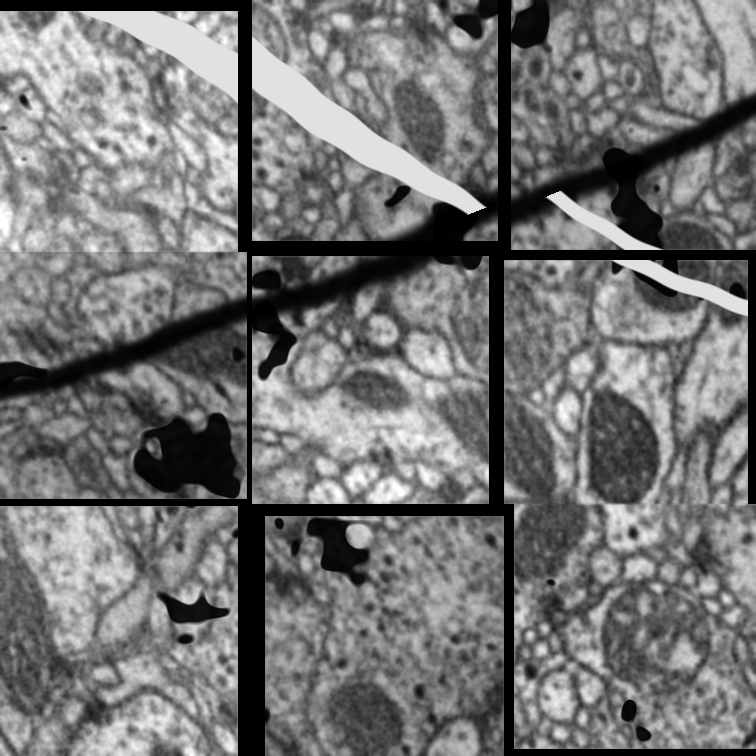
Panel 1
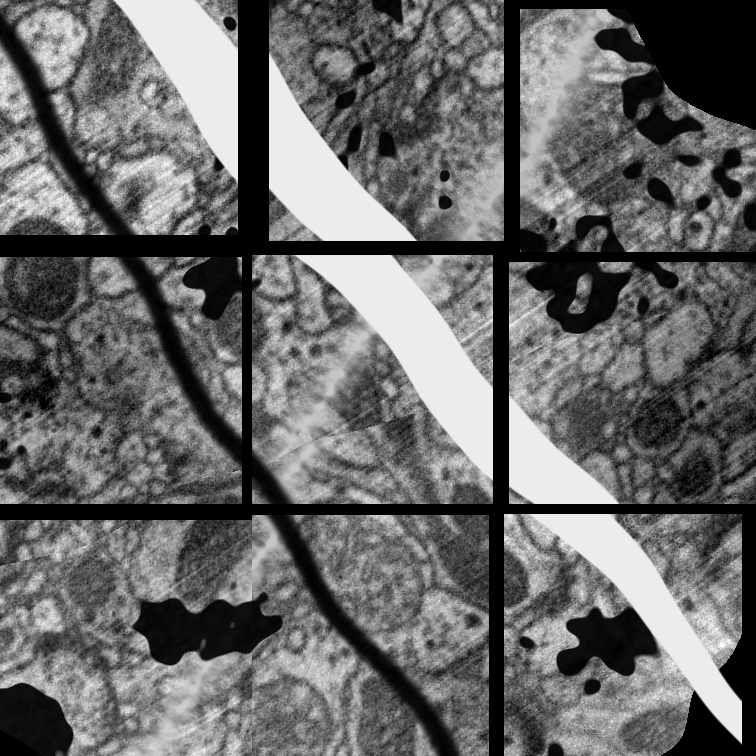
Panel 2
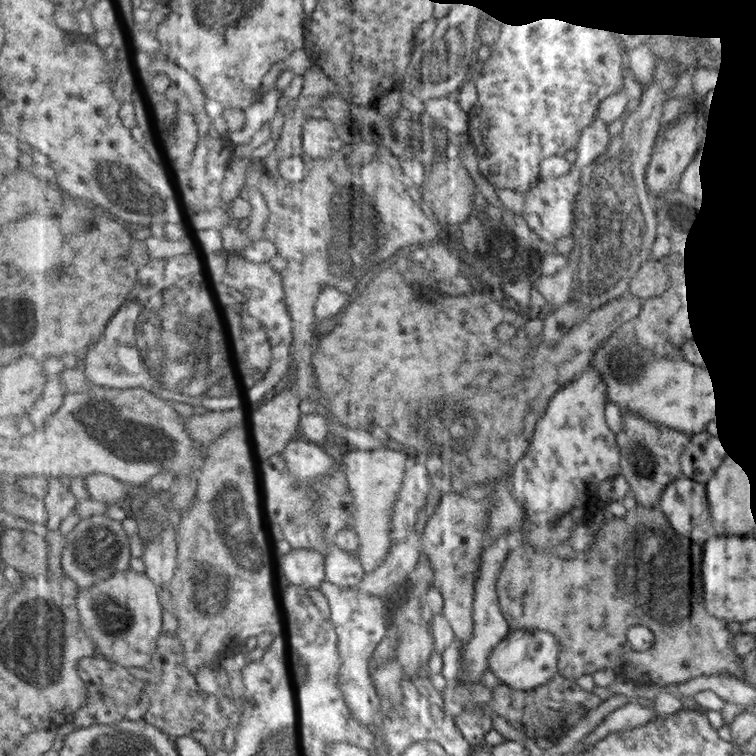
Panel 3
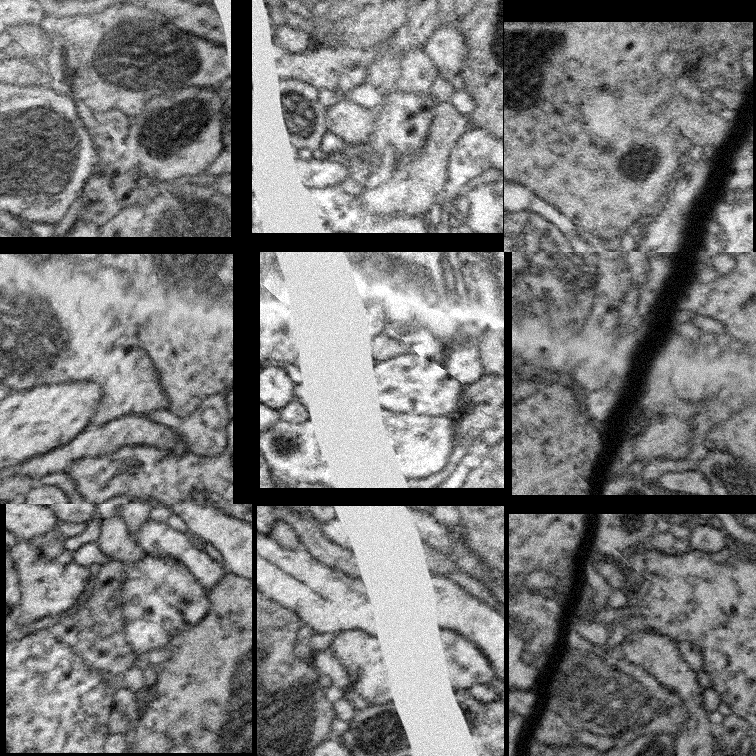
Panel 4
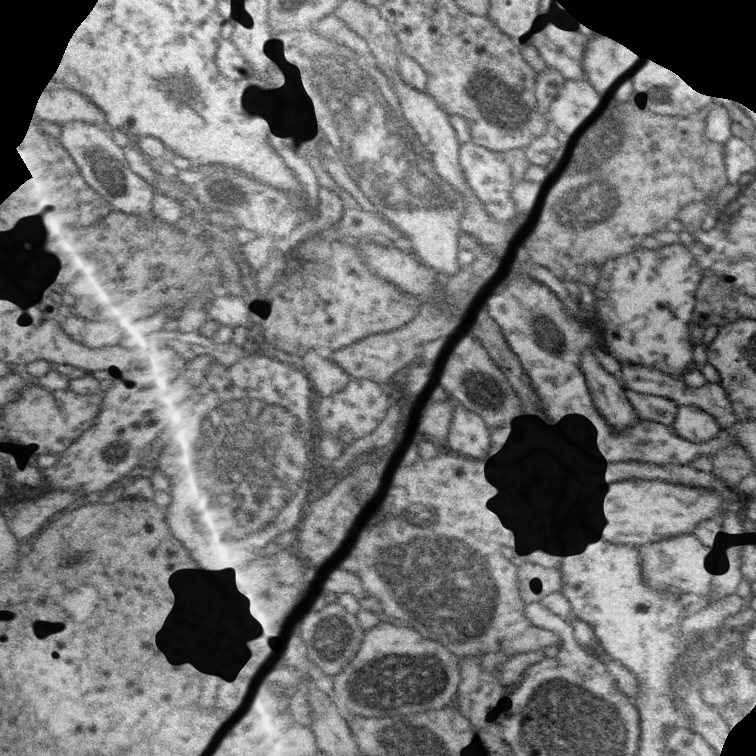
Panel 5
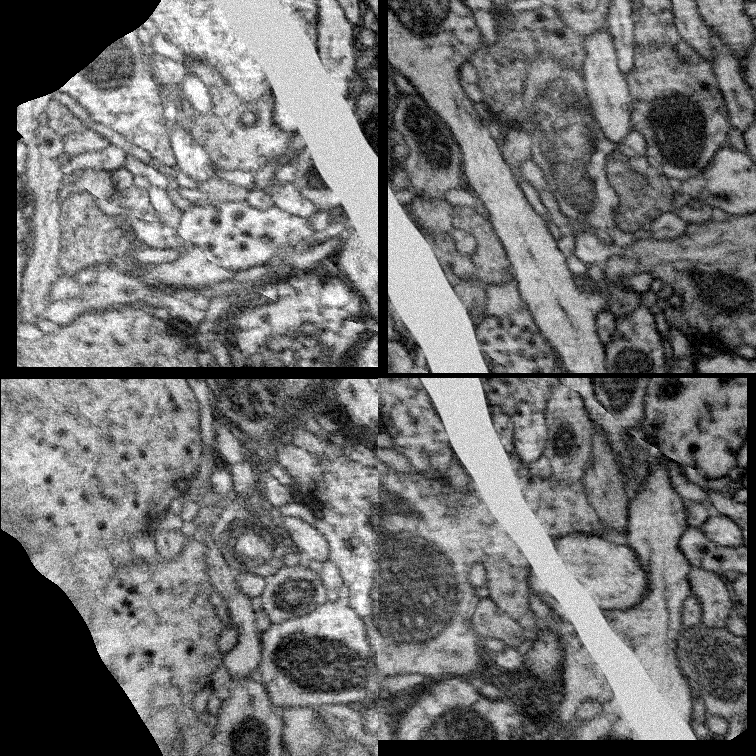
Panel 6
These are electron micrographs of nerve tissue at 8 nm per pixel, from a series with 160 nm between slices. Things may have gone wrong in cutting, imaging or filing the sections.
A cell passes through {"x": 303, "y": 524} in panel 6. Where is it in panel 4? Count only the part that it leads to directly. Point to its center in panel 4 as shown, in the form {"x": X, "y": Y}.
{"x": 319, "y": 175}

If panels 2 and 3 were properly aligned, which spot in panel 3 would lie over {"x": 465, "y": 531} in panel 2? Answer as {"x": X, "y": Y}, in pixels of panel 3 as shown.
{"x": 153, "y": 436}

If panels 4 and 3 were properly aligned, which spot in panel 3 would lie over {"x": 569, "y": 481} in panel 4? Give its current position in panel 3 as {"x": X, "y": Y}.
{"x": 395, "y": 333}

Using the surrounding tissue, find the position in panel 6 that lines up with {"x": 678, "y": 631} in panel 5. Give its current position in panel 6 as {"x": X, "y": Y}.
{"x": 592, "y": 725}

